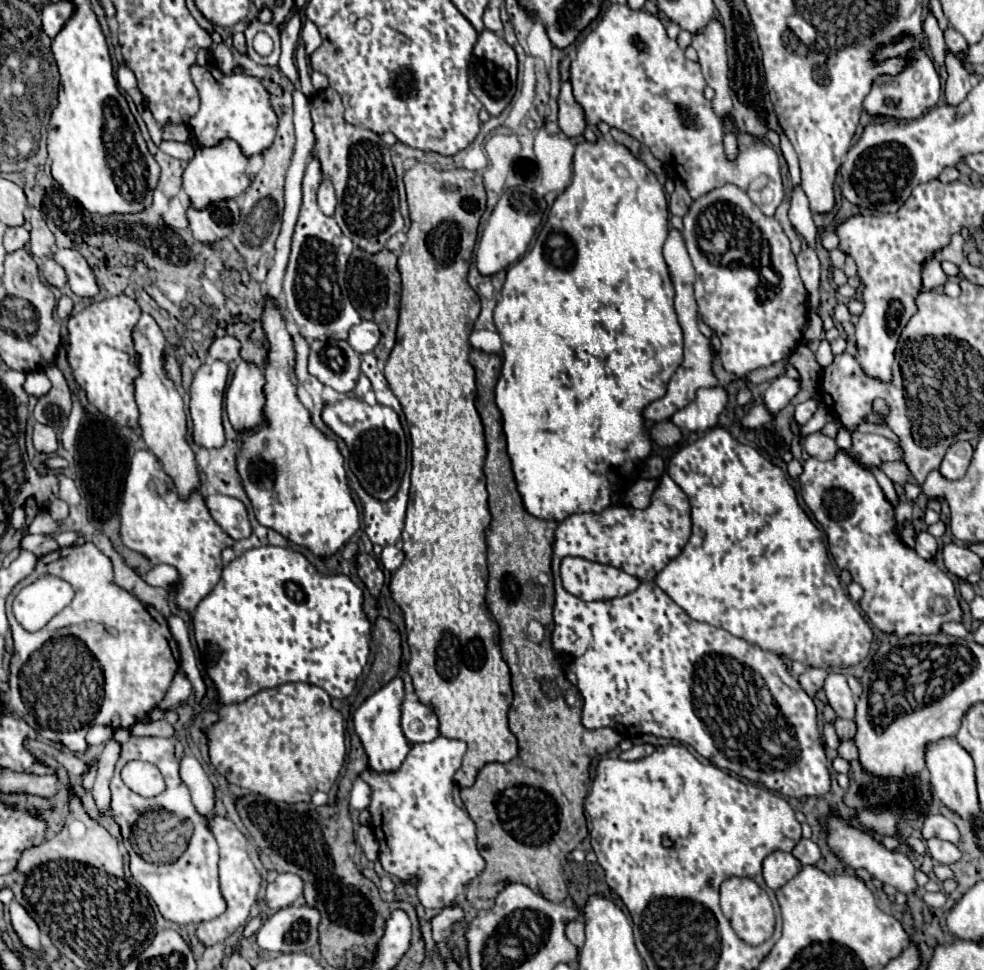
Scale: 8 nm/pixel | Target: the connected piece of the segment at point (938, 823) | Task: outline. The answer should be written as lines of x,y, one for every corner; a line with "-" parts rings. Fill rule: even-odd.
942,814
926,816
924,828
922,828
922,836
924,838
936,836
936,838
946,840
946,842
952,842
952,844
958,844
960,842
960,832
958,832
956,824
952,820
948,820
946,816
942,816

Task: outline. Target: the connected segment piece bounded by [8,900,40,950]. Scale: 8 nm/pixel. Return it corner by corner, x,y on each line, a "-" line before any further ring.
16,900
10,902
8,910
10,910
12,926
14,926
18,938
22,940
22,944
32,950
40,950
40,930
36,926
36,922
28,916
28,912

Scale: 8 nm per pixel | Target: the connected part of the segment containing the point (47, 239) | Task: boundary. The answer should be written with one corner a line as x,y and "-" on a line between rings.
30,208
30,224
32,224
32,230
30,230
30,252
32,252
32,256
36,256
36,258
50,256
52,248
54,248
54,236
48,230
40,210

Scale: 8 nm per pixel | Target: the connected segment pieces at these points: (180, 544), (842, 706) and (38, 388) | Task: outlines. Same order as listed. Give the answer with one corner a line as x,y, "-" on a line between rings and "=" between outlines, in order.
138,450
132,456
120,508
120,538
124,546
140,552
152,566
168,564
178,570
180,578
174,602
178,610
188,614
194,612
198,602
216,586
222,574
220,554
236,542
212,520
200,490
194,490
186,500
180,498
172,478
150,450
=
830,672
824,682
824,692
828,704
836,710
838,718
854,718
854,696
844,674
=
30,372
26,382
24,382
26,394
36,396
36,398
46,396
50,392
50,388
52,388
52,384
50,384
50,380
48,380
48,376
44,372

